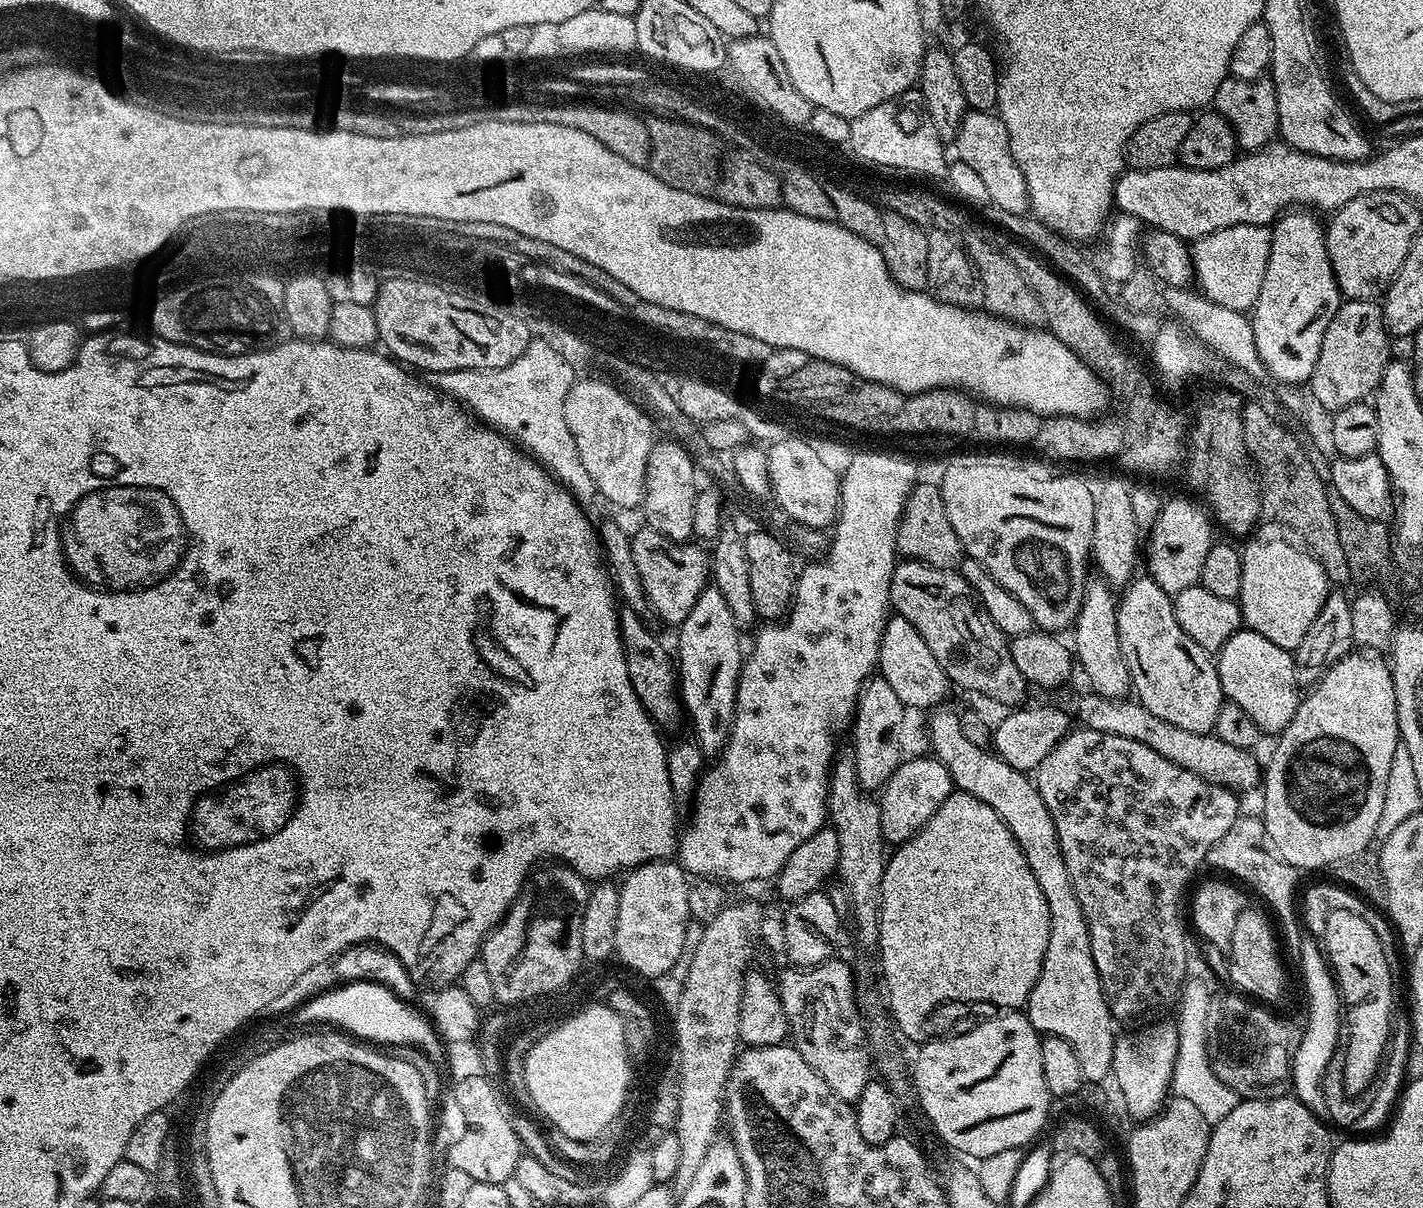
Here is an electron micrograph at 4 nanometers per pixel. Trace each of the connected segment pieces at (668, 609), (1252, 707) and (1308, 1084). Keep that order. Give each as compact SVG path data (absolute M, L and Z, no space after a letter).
M647 526L633 531L631 537L634 566L638 566L638 578L642 578L642 590L646 590L653 613L661 616L666 623L679 626L709 583L709 553L703 552L699 543L680 543Z
M1241 630L1220 647L1216 668L1220 672L1220 685L1225 697L1242 706L1242 710L1254 718L1261 733L1279 734L1284 731L1302 699L1296 682L1296 662L1289 649L1274 646L1274 642L1262 638L1262 634L1257 632Z
M1306 934L1301 937L1296 956L1300 959L1304 990L1308 996L1308 1010L1306 1009L1307 1028L1295 1056L1291 1059L1290 1086L1296 1099L1302 1101L1312 1113L1322 1118L1328 1114L1322 1088L1323 1076L1330 1058L1340 1044L1342 1001L1325 953L1314 936Z

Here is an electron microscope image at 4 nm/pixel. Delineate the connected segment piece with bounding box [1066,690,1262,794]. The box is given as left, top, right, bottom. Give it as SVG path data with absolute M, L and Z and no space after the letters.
M1091 690L1083 691L1070 697L1068 704L1066 703L1067 711L1075 719L1077 716L1083 727L1142 742L1142 746L1150 746L1150 750L1162 754L1162 758L1182 766L1190 774L1198 774L1198 778L1230 788L1237 794L1245 794L1244 792L1250 791L1255 784L1257 787L1261 783L1262 764L1261 761L1260 764L1256 761L1255 751L1230 746L1219 740L1215 734L1182 730L1182 726L1174 726L1166 722L1166 718L1158 718L1158 714L1150 714L1150 710L1146 710L1146 706L1135 699L1111 700L1102 698Z

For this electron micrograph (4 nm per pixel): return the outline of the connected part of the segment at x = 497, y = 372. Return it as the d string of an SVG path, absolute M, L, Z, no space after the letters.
M534 338L531 343L528 344L526 350L522 352L514 360L510 362L508 366L502 368L475 368L474 370L456 370L456 371L442 371L432 372L427 375L426 382L435 388L436 391L442 392L445 395L451 396L452 399L459 400L462 404L466 405L479 419L482 419L485 423L491 424L497 431L504 432L505 435L512 437L522 448L526 449L531 455L535 456L540 463L547 468L549 472L562 484L564 487L572 493L577 501L582 506L588 506L593 498L597 497L597 490L594 486L593 480L590 478L590 474L586 473L586 466L581 464L581 458L578 454L578 446L575 445L574 436L570 433L570 428L565 420L565 400L569 396L569 390L573 387L576 381L576 371L566 362L566 360L555 351L546 342Z

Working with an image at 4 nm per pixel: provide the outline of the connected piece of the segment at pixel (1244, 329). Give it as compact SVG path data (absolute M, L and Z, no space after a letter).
M1165 285L1158 294L1163 306L1183 324L1193 336L1212 349L1215 355L1226 358L1229 365L1240 368L1257 380L1267 377L1261 359L1258 358L1257 346L1254 343L1254 332L1251 319L1242 312L1229 310L1203 294L1190 288L1170 287Z

